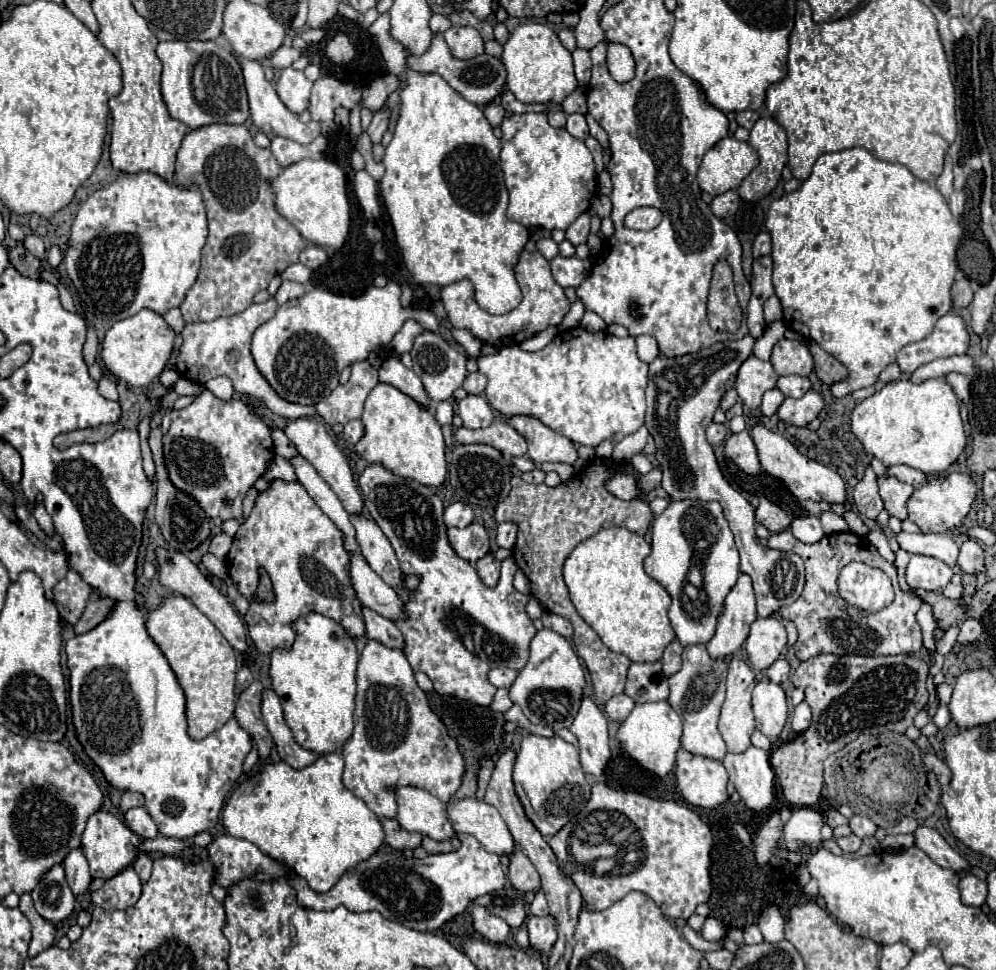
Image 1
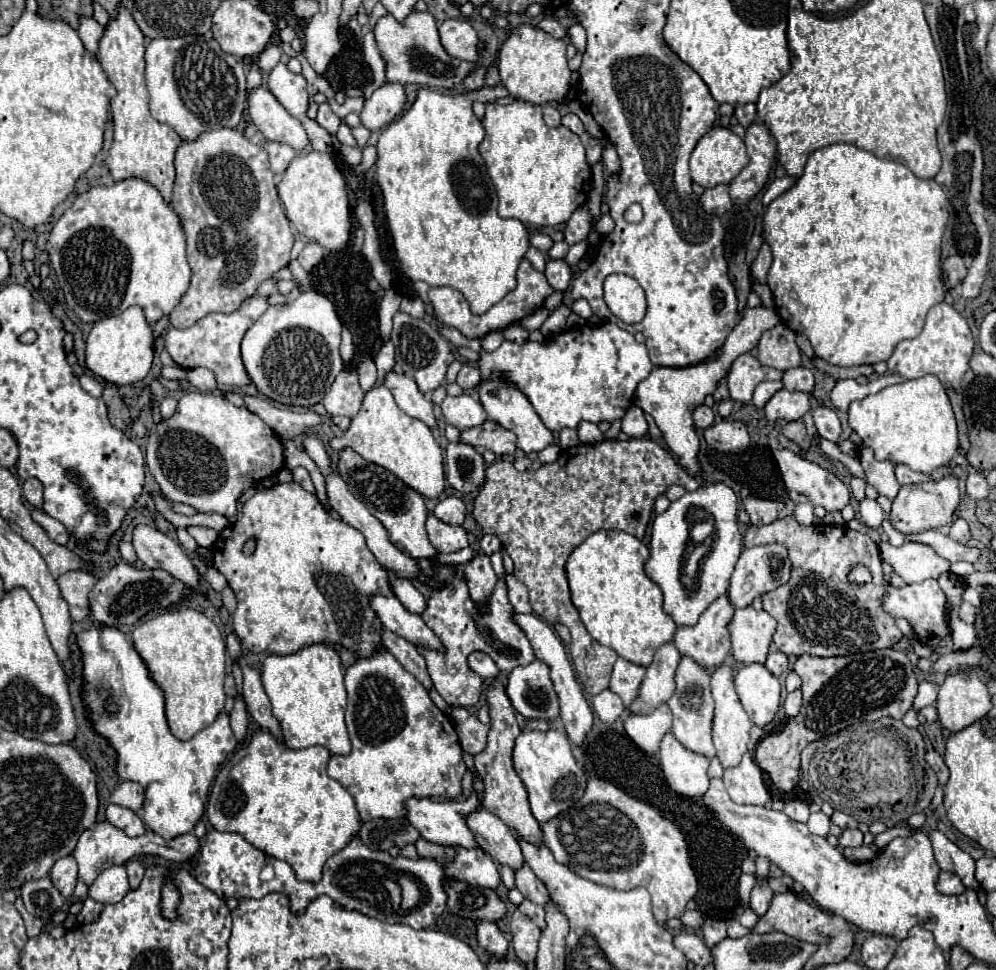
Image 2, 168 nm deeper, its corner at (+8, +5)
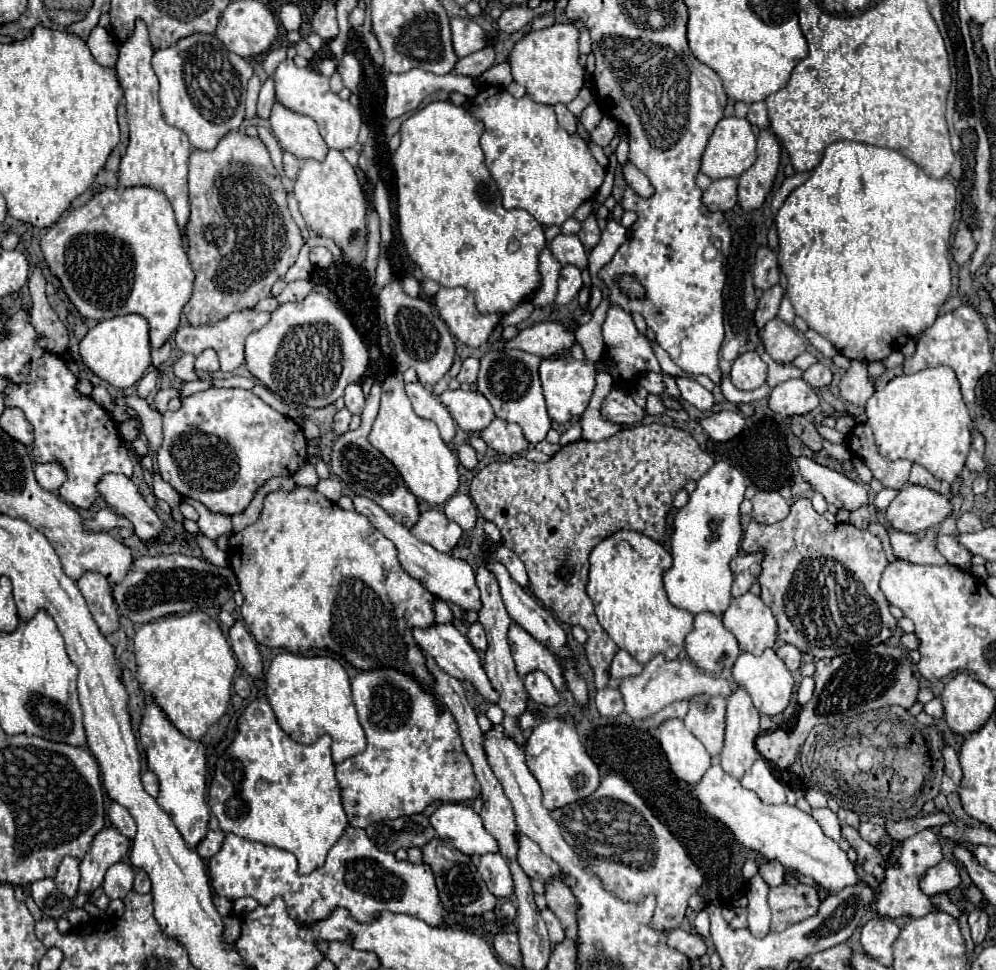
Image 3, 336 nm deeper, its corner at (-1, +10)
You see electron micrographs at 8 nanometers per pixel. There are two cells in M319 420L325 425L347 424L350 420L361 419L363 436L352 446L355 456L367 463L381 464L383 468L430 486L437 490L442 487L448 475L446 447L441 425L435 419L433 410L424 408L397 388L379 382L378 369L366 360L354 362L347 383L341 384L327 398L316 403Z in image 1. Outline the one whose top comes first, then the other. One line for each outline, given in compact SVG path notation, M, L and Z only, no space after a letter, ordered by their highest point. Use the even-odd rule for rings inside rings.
M366 360L354 362L347 383L341 384L327 398L316 403L319 420L325 425L347 424L361 419L364 403L371 390L379 384L378 369Z
M379 382L364 403L361 417L363 436L352 446L355 456L367 463L381 464L383 468L430 486L437 490L442 487L448 475L446 447L441 425L435 419L433 410L424 408L397 388Z

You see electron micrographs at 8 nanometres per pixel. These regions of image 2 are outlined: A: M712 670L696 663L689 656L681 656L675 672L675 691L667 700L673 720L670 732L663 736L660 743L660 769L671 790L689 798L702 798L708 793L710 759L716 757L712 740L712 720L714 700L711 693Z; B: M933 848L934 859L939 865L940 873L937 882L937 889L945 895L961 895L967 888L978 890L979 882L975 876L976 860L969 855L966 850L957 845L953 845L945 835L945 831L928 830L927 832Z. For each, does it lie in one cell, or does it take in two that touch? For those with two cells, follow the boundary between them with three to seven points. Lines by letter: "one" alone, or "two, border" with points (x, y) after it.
A: two, border (669, 732), (684, 746), (694, 752), (703, 754), (709, 760)
B: two, border (940, 871), (954, 872), (967, 887)

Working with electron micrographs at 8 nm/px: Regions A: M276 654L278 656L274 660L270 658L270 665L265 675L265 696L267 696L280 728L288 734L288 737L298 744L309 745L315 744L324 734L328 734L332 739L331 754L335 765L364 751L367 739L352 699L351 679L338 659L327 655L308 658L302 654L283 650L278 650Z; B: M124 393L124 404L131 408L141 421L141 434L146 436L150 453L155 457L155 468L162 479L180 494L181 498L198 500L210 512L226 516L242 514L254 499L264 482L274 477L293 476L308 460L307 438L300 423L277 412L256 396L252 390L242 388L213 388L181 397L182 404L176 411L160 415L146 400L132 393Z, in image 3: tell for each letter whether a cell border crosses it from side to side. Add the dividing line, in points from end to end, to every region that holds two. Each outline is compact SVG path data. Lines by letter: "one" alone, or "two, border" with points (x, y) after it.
A: one
B: two, border (162, 415), (162, 440), (156, 453), (153, 455)

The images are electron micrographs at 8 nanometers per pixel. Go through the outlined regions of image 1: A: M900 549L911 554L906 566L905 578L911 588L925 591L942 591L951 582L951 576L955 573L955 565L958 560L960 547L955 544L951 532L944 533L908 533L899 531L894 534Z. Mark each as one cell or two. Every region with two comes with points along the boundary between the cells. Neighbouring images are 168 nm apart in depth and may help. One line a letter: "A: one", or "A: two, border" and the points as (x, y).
A: two, border (911, 555), (914, 553), (930, 555), (941, 559), (954, 569)

